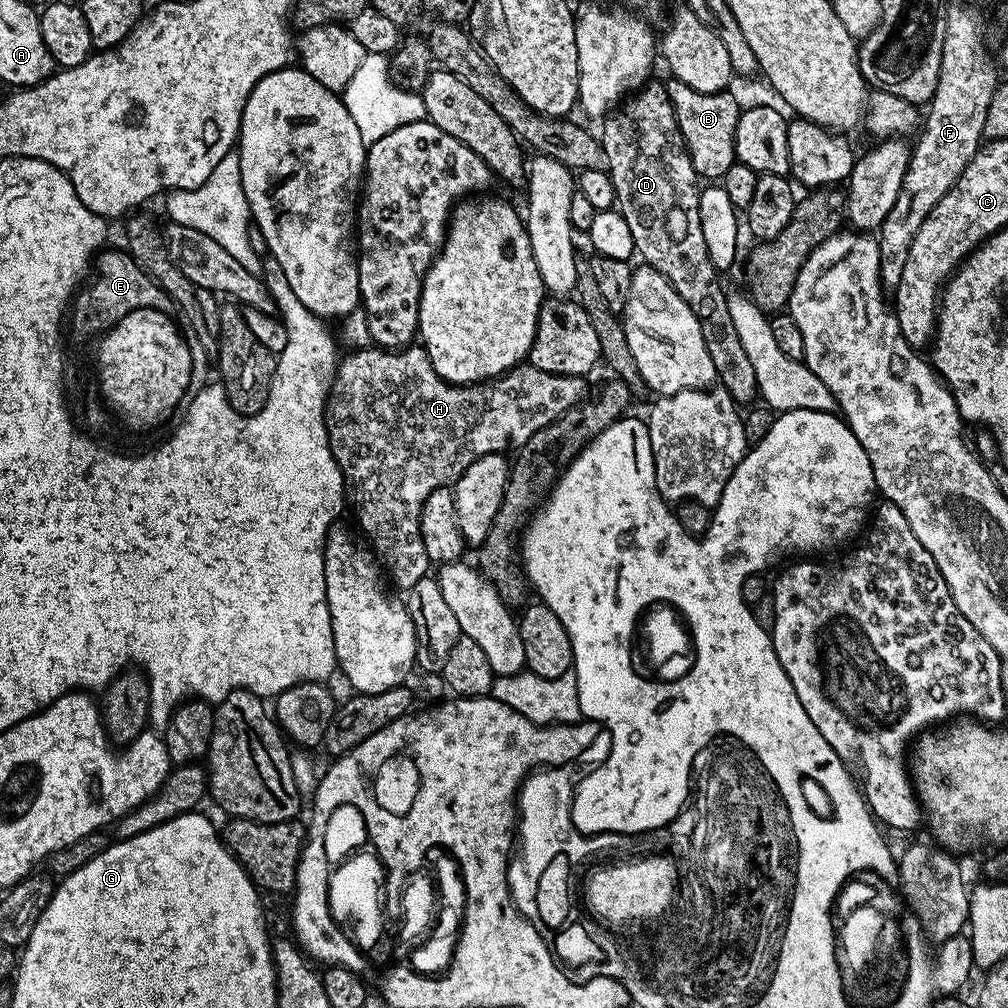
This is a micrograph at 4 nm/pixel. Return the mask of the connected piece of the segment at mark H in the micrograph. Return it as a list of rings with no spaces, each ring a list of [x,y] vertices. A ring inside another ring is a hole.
[[[360,346],[352,350],[352,353],[345,360],[343,357],[337,363],[335,373],[330,380],[328,401],[324,403],[324,425],[328,431],[328,445],[338,462],[340,473],[344,475],[344,491],[347,503],[350,508],[356,511],[356,520],[360,523],[361,530],[365,532],[363,535],[366,537],[367,543],[374,549],[376,559],[382,565],[387,579],[397,589],[413,588],[418,581],[429,575],[430,561],[426,554],[426,546],[420,537],[420,515],[426,498],[430,498],[430,494],[434,490],[455,485],[456,479],[466,470],[466,466],[470,466],[470,462],[474,462],[480,456],[494,454],[495,452],[507,453],[508,448],[519,450],[526,442],[530,442],[530,438],[534,438],[534,434],[538,434],[538,430],[550,426],[550,422],[554,422],[562,414],[566,414],[566,410],[570,410],[575,404],[579,404],[581,400],[585,399],[586,393],[589,391],[589,389],[587,390],[588,382],[582,376],[550,374],[546,370],[538,370],[533,364],[521,362],[510,371],[505,372],[504,375],[487,382],[449,384],[434,370],[434,366],[428,357],[428,351],[422,346],[405,346],[399,350],[389,350],[379,346]]]

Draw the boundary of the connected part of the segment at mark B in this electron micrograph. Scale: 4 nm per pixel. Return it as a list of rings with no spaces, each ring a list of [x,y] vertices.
[[[672,78],[669,81],[666,84],[668,100],[674,108],[676,125],[684,139],[688,157],[697,177],[704,179],[705,176],[708,180],[723,181],[726,170],[730,170],[730,166],[737,163],[734,134],[742,104],[739,104],[728,90],[702,94],[698,90],[690,90],[690,86],[686,86],[681,80]]]

